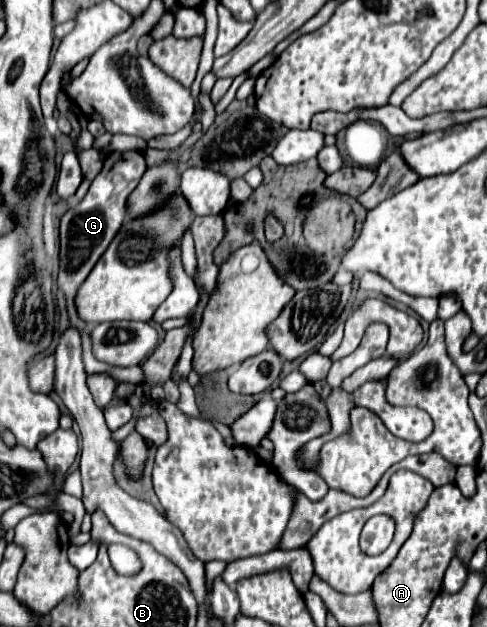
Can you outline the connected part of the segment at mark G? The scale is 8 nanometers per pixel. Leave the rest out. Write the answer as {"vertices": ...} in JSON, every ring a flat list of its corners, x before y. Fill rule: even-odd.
{"vertices":[[137,150,111,152,105,158,103,168,97,174,97,178,91,182,91,188,85,194,85,198,77,206,69,208,63,214,63,218,61,218,61,268,59,268,59,278,57,278,59,288,67,296,67,308,69,308,71,324,77,326,77,330,81,332,81,338,83,338,83,364,85,364,85,372,87,374,97,374,97,372,99,374,111,374,111,378,115,378,119,382,133,382,133,384,137,384,137,374,135,372,139,370,139,366,115,368,115,366,109,366,109,364,99,362,99,360,93,358,89,330,87,330,87,324,77,318,77,312,75,312,75,306,73,306,73,298,75,298,77,288,89,276,89,272,93,270,93,266,103,256,103,252,107,250,107,246,115,238,117,230,121,228,121,224,123,224,123,220,127,216,125,214,125,200,135,190,135,186,139,184,145,168,147,168,145,158]]}

